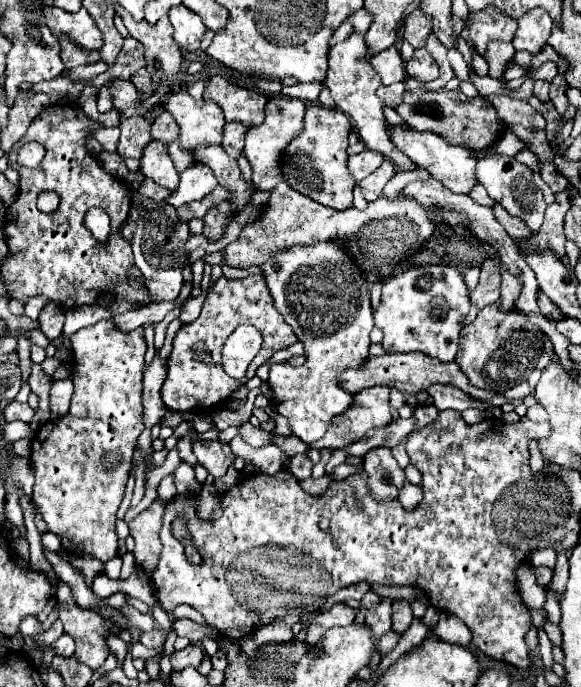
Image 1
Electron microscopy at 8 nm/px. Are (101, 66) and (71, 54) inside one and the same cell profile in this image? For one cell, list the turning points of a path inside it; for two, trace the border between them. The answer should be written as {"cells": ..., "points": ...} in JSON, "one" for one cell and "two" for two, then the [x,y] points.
{"cells":"two","points":[[65,69],[68,71],[77,68],[81,65],[95,64],[98,61],[100,61],[101,58]]}

